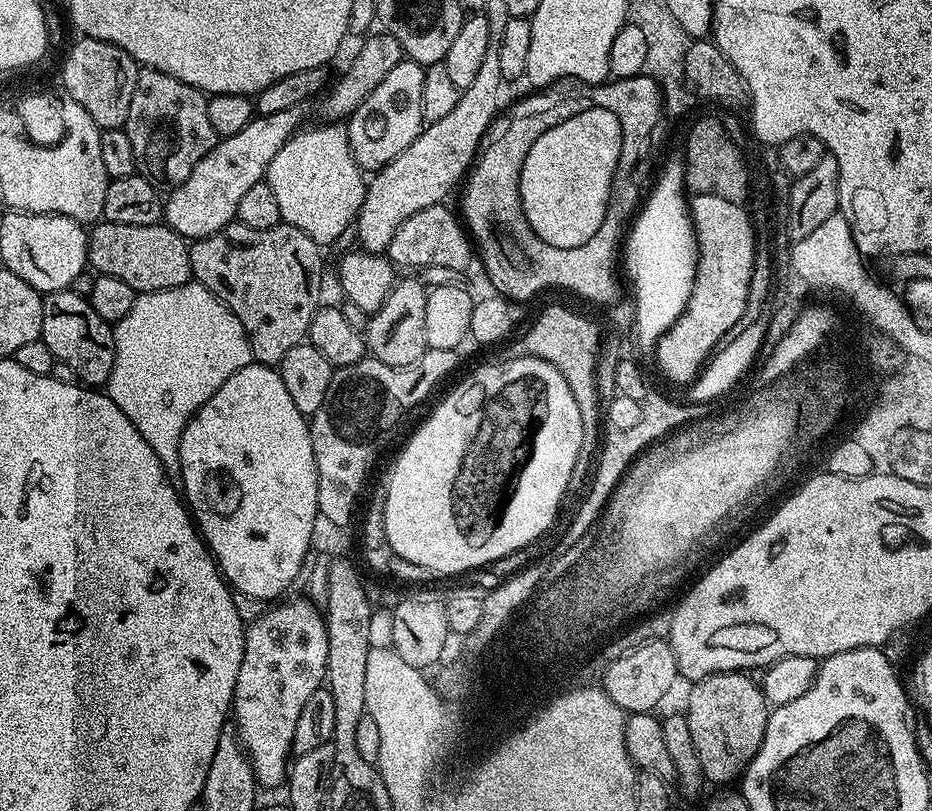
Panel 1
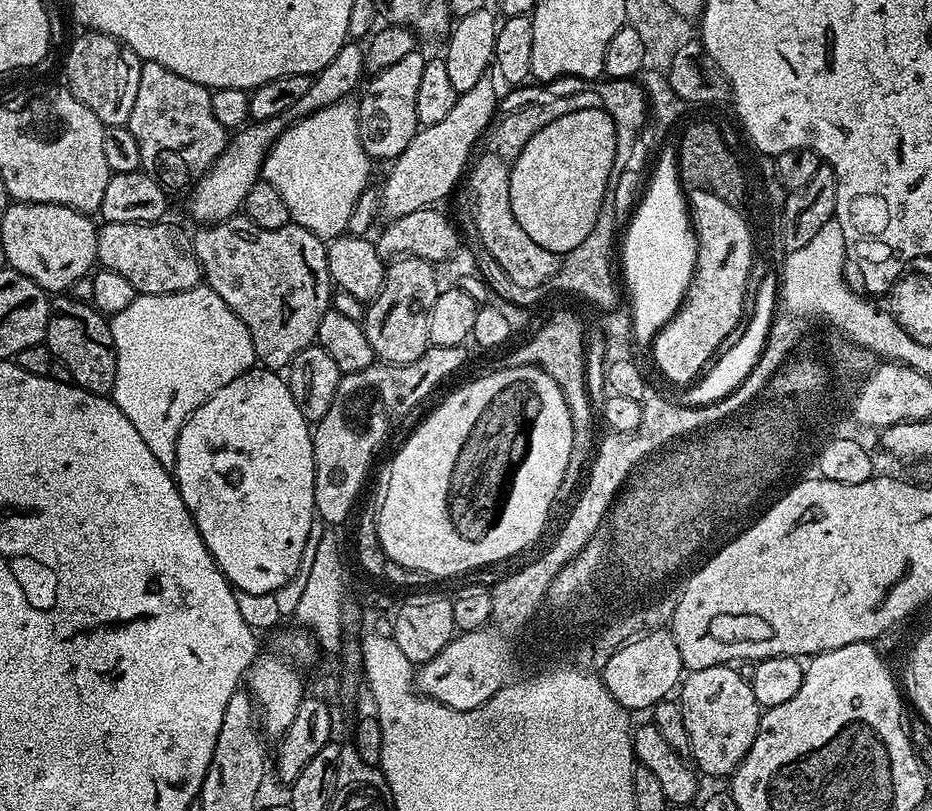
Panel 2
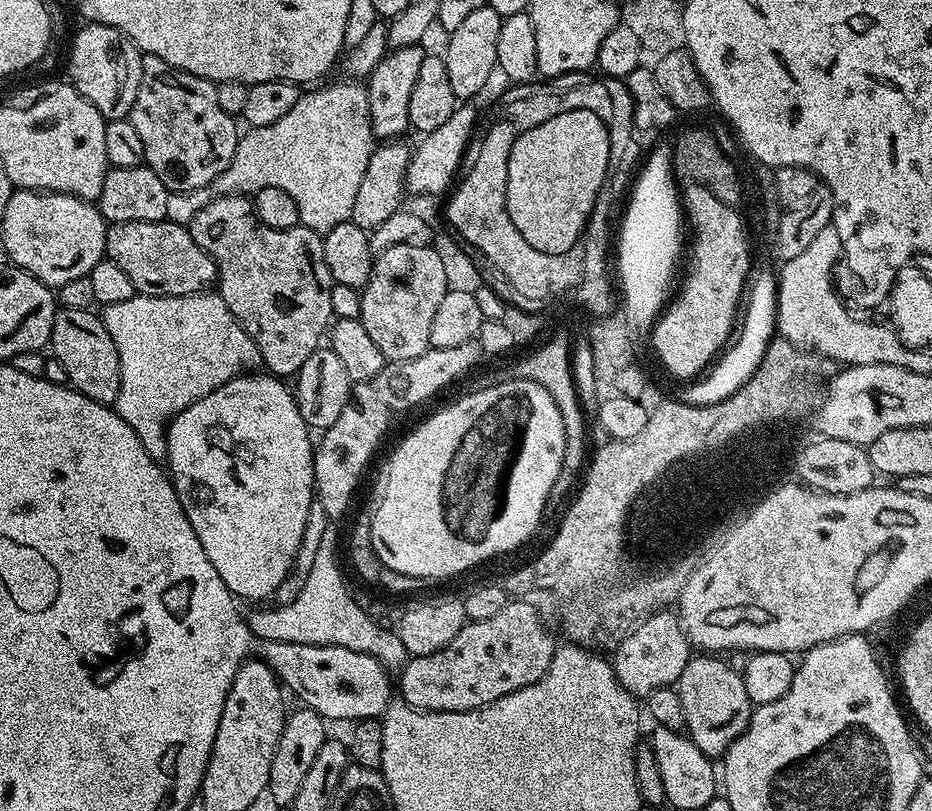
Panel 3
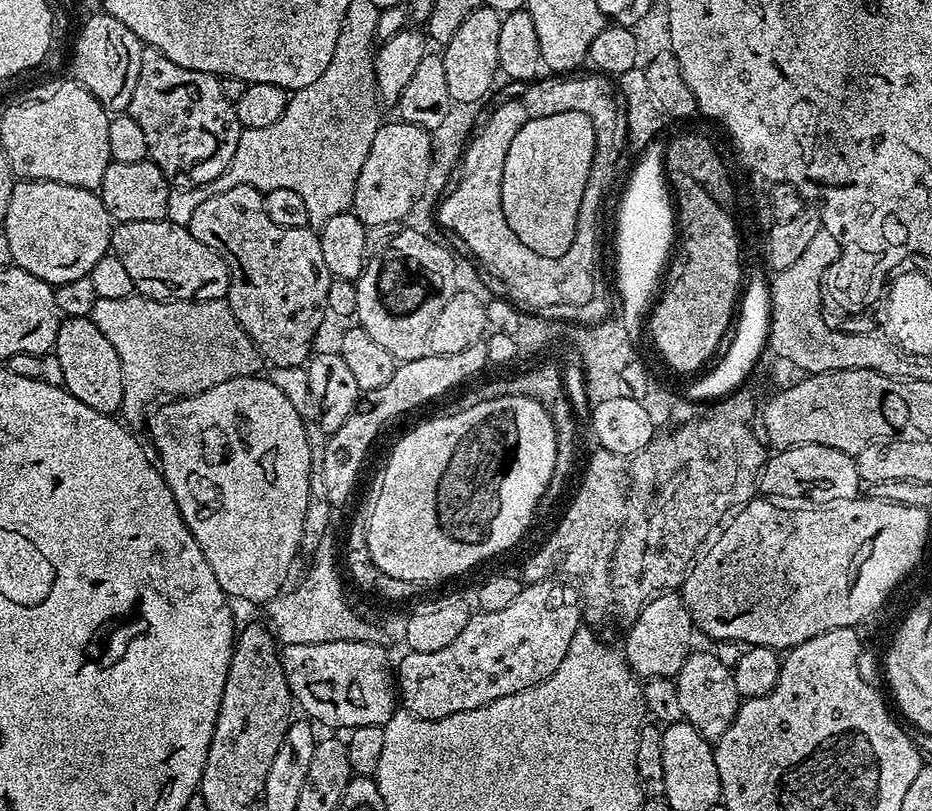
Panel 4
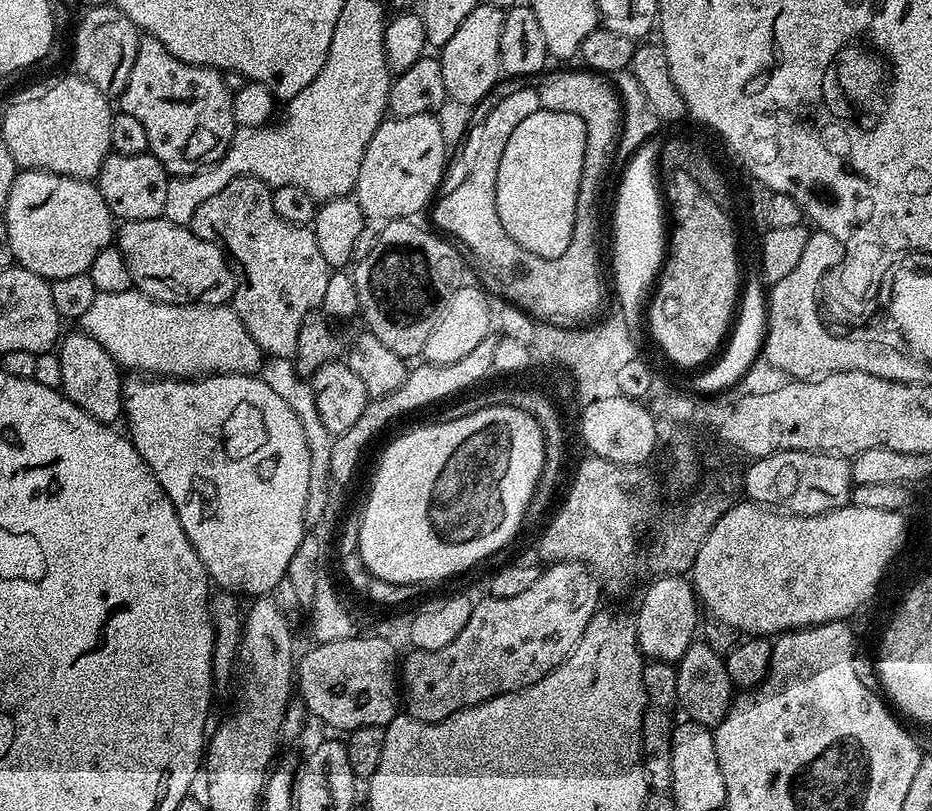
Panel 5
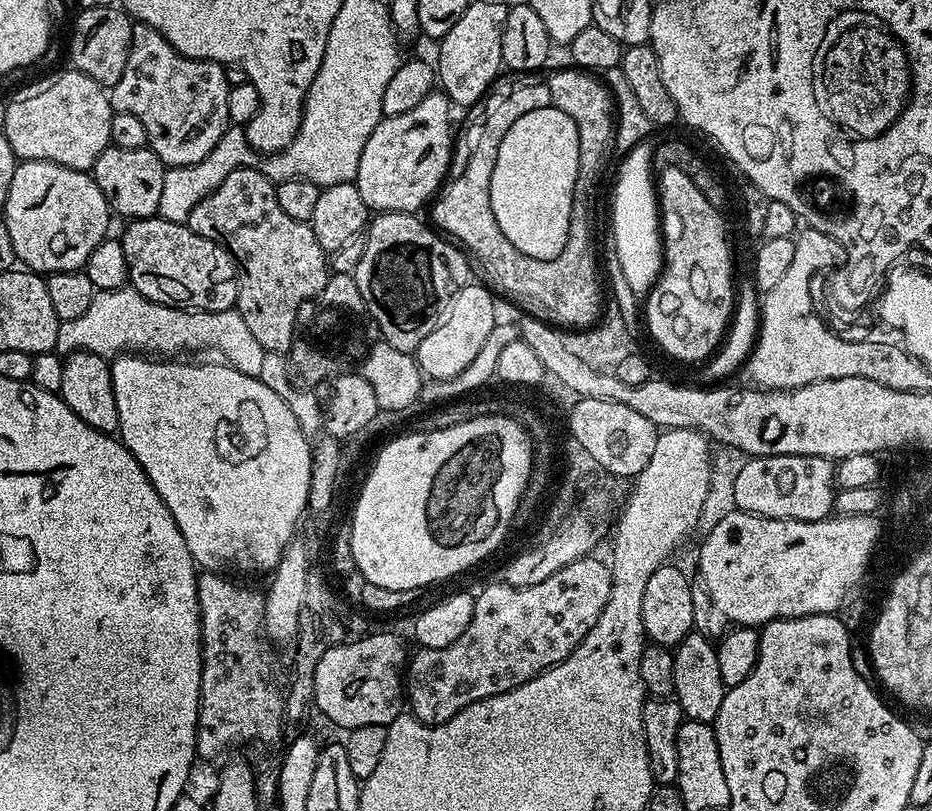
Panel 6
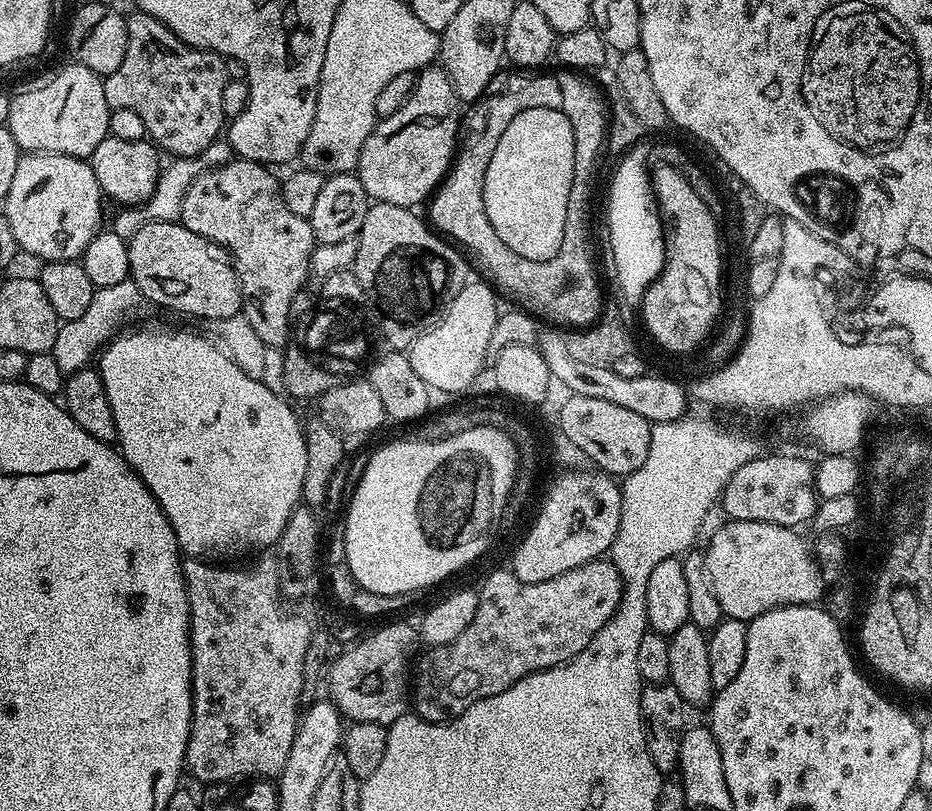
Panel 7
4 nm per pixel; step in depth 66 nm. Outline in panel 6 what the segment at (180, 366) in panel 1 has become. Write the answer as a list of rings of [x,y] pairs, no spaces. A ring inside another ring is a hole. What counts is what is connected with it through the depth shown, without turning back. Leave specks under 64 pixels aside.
[[[125,286],[122,288],[115,288],[114,290],[106,290],[105,292],[96,291],[94,298],[90,302],[89,308],[86,310],[86,314],[80,315],[79,318],[70,318],[69,320],[62,320],[58,326],[58,338],[56,339],[55,351],[59,353],[61,357],[67,358],[72,355],[73,352],[98,352],[105,357],[112,358],[120,354],[151,354],[156,358],[176,358],[181,354],[188,354],[184,352],[200,352],[203,348],[217,348],[218,351],[224,352],[223,359],[232,368],[237,368],[242,374],[247,376],[258,377],[261,373],[262,360],[265,354],[263,346],[258,342],[258,338],[254,338],[254,334],[250,334],[250,329],[246,327],[246,322],[242,322],[240,313],[233,310],[231,312],[197,312],[195,310],[189,310],[187,308],[172,308],[168,304],[159,304],[154,302],[150,298],[146,298],[142,293],[136,291],[131,286]]]

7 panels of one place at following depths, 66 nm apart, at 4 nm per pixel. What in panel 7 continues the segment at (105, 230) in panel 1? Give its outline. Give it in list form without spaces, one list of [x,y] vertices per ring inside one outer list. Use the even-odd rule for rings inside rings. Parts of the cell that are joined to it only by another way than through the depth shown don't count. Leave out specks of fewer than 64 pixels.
[[[150,220],[128,241],[130,254],[129,277],[138,286],[145,301],[172,312],[185,312],[200,320],[219,322],[241,315],[244,307],[244,292],[232,257],[222,246],[186,230],[175,220],[162,222]]]

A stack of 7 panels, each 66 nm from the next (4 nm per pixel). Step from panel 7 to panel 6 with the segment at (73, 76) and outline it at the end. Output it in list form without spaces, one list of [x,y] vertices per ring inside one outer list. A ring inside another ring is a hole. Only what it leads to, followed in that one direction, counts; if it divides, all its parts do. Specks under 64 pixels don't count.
[[[67,70],[49,88],[24,96],[21,100],[7,101],[6,122],[2,135],[10,142],[17,161],[45,160],[58,166],[88,172],[94,166],[98,154],[112,143],[110,118],[112,102],[105,85],[94,82],[86,74]]]

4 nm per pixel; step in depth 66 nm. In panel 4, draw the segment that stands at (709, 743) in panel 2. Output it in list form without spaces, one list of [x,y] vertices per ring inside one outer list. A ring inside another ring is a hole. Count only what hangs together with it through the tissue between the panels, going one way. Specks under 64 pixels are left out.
[[[693,650],[688,653],[686,662],[682,662],[682,670],[674,679],[684,719],[698,730],[698,734],[713,742],[719,741],[730,722],[734,722],[742,703],[738,686],[734,686],[731,667],[727,663],[724,665],[712,652]]]

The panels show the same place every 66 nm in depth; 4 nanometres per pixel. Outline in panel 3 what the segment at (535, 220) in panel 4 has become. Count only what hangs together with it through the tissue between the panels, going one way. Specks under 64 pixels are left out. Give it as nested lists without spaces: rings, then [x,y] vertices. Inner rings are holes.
[[[572,109],[569,113],[558,114],[533,129],[526,129],[517,135],[512,143],[509,156],[509,177],[506,179],[506,206],[510,222],[518,228],[536,250],[548,255],[562,255],[581,243],[589,224],[592,209],[604,178],[608,174],[608,125],[590,110]]]

